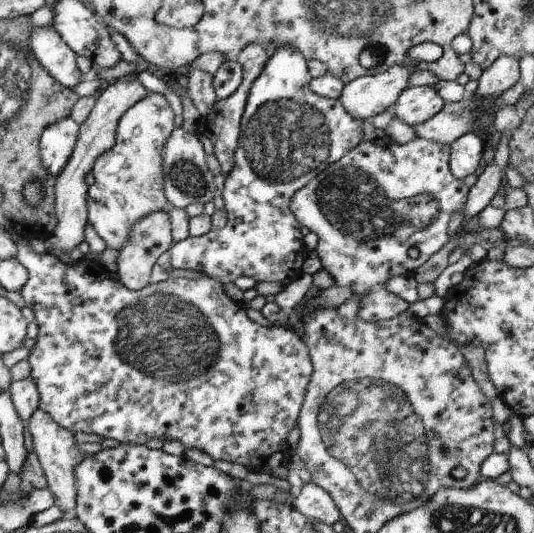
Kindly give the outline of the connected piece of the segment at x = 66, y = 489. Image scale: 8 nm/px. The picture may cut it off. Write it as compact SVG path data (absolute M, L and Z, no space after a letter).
M39 408L33 410L33 414L25 422L25 425L31 434L33 453L43 470L46 488L55 500L54 506L63 512L63 516L71 516L76 502L75 466L86 457L86 454L75 448L77 445L73 440L75 432L61 428L47 415L47 412L43 412Z

